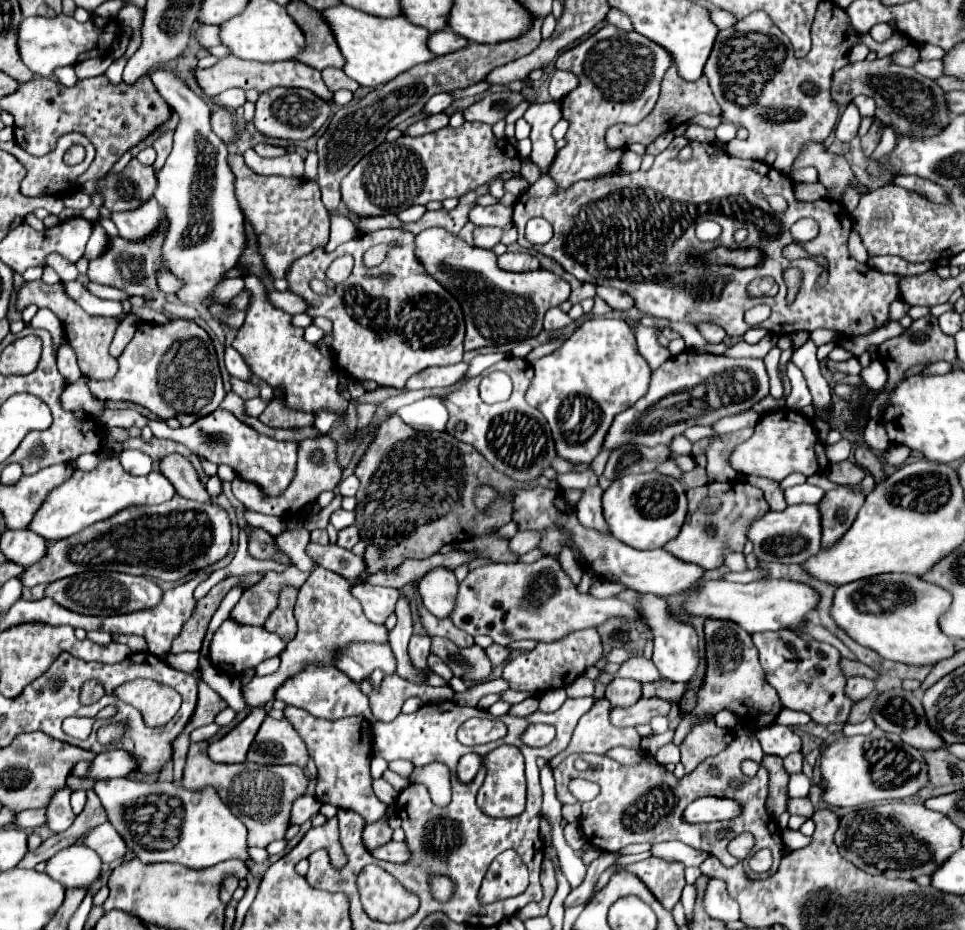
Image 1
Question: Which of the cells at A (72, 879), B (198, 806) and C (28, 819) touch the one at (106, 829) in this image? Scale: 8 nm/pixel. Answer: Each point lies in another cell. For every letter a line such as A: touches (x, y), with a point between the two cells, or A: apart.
A: touches (94, 850)
B: touches (119, 834)
C: apart

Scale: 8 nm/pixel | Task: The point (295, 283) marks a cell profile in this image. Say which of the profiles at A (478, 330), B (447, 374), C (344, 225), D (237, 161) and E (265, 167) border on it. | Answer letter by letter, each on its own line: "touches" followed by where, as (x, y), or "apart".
A: touches (445, 287)
B: touches (430, 367)
C: touches (338, 245)
D: touches (301, 257)
E: apart

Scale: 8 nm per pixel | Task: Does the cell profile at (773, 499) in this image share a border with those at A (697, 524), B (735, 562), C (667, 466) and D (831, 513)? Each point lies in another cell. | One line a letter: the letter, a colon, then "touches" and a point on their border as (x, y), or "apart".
A: touches (759, 489)
B: apart
C: apart
D: apart

